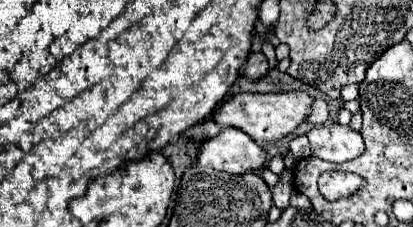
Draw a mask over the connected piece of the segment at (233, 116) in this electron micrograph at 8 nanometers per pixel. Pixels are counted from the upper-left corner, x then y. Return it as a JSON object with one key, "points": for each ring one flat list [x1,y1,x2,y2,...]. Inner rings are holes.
{"points":[[290,91,290,93,238,93,230,97,214,115,212,119,202,125,194,125,186,131,186,135,198,143,206,141,206,137,216,135,216,131,222,131,226,127,238,127,246,135,250,135,256,143,270,143,280,141,296,131,300,123,306,121,306,117,312,113,314,97,306,91]]}

